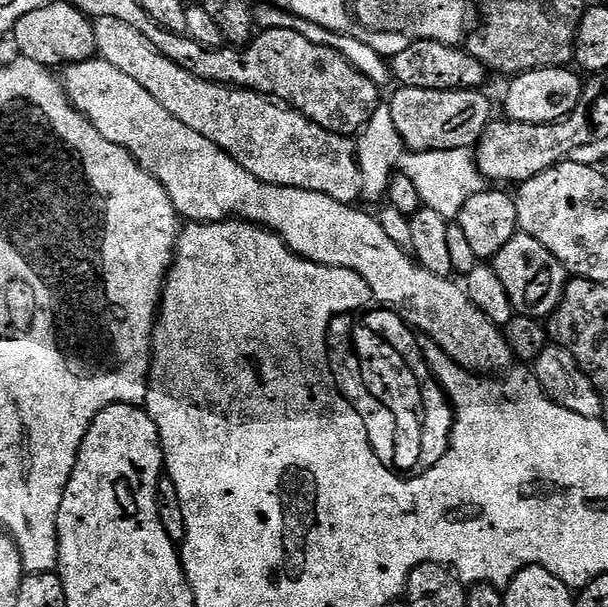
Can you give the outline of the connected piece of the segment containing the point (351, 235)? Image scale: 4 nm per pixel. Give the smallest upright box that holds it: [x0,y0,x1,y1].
[61,57,513,373]

